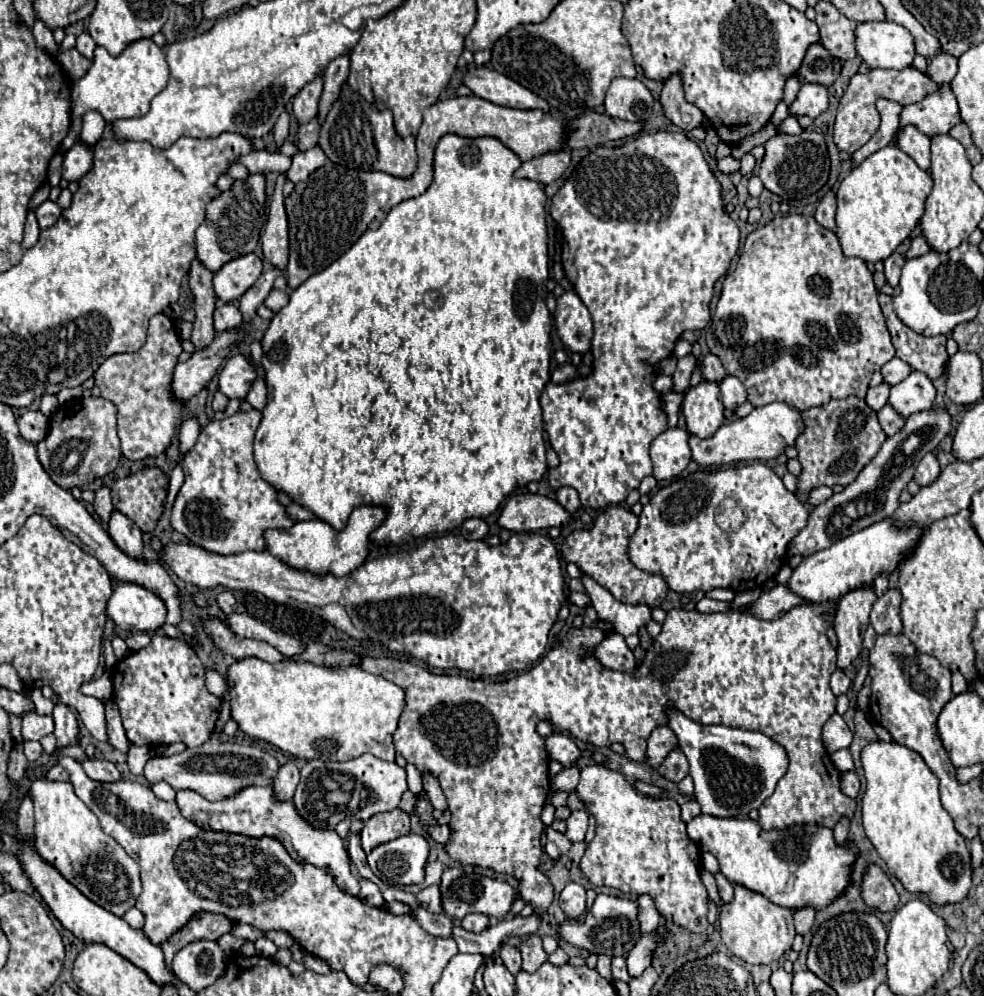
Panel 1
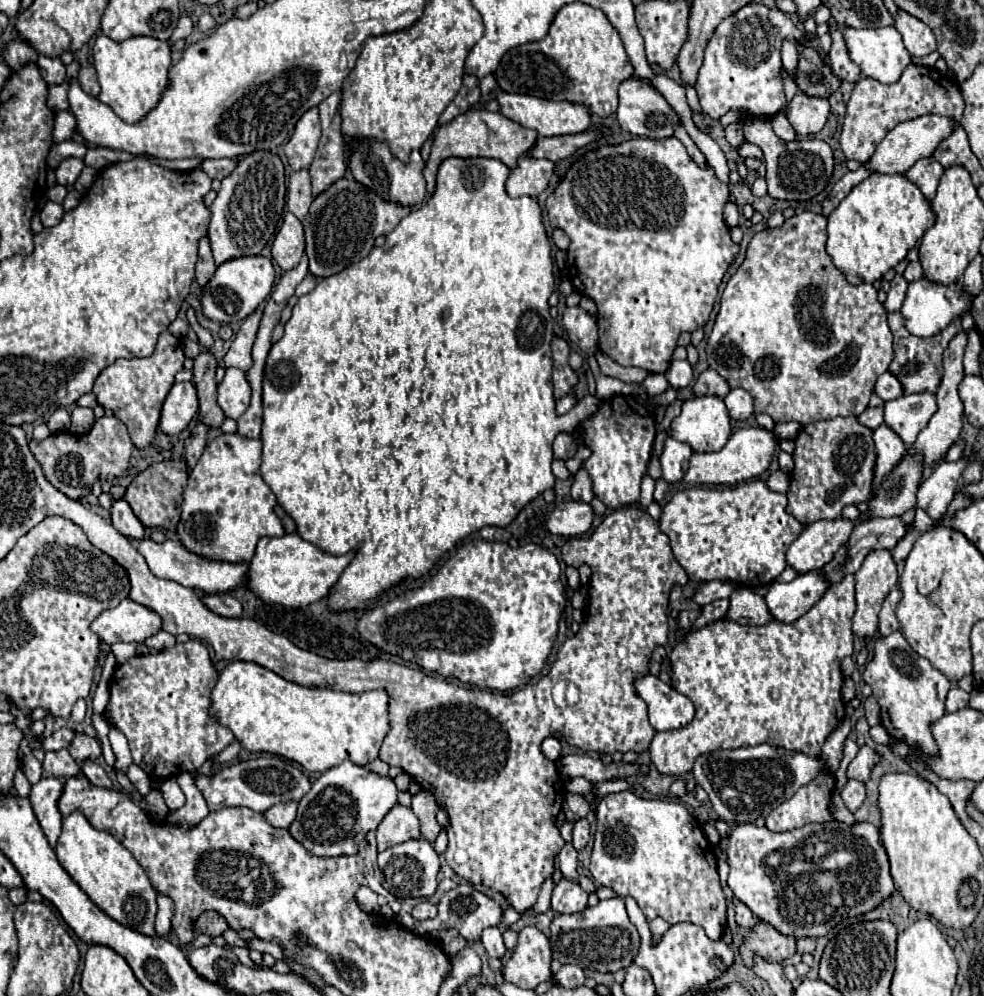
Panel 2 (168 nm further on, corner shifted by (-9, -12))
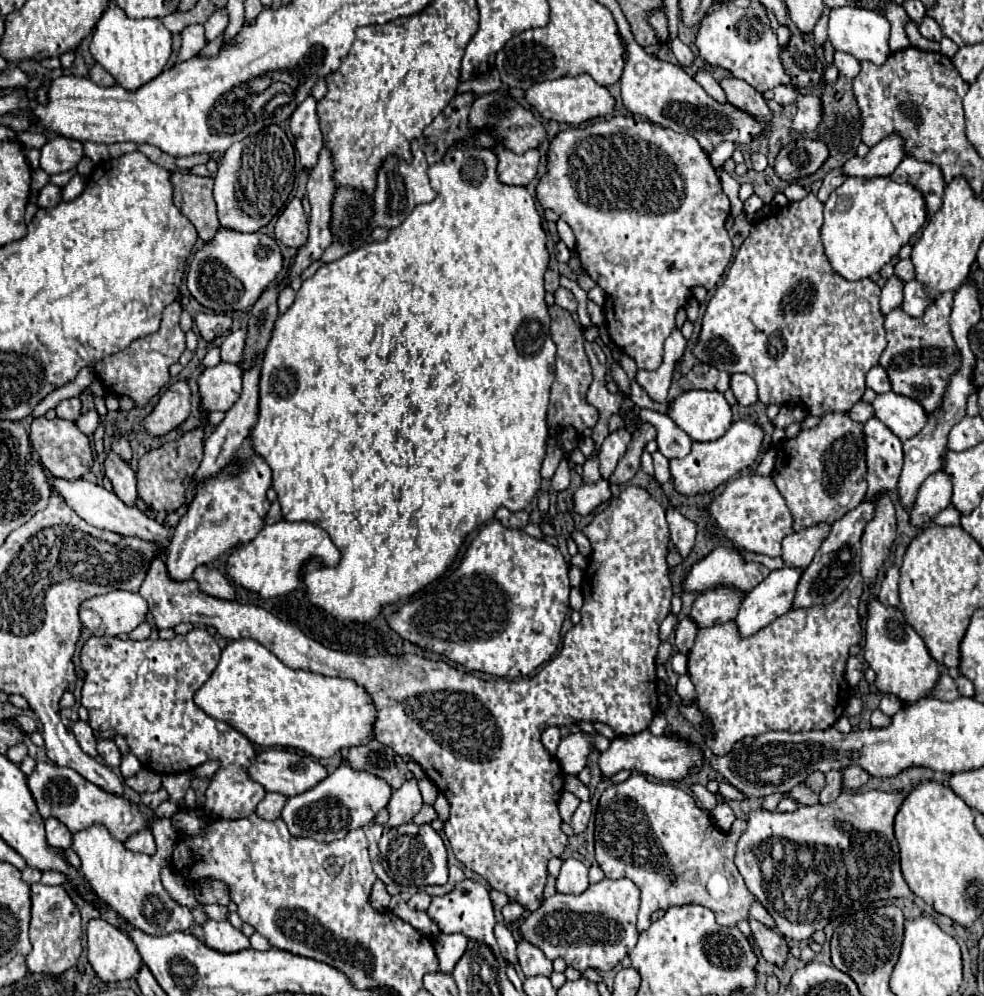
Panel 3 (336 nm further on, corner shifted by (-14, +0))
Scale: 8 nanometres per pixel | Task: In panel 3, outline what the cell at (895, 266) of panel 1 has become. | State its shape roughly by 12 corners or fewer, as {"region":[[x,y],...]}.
{"region":[[890,277],[880,295],[882,315],[902,303],[902,281]]}

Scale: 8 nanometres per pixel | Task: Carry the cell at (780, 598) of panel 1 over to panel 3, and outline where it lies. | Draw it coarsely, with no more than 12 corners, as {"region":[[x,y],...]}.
{"region":[[718,587],[692,603],[700,629],[728,623],[744,593]]}

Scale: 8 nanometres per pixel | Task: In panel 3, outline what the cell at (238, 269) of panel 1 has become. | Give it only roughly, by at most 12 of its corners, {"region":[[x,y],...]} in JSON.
{"region":[[220,227],[190,257],[202,307],[244,311],[278,277],[282,253],[260,231]]}

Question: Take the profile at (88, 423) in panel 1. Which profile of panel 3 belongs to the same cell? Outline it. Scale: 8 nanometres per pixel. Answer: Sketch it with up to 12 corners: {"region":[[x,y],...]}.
{"region":[[38,417],[30,445],[46,471],[78,479],[92,467],[74,421]]}

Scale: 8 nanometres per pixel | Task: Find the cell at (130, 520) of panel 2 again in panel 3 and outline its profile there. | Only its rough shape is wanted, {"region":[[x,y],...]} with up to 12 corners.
{"region":[[114,451],[106,455],[104,473],[114,493],[136,505],[136,473]]}

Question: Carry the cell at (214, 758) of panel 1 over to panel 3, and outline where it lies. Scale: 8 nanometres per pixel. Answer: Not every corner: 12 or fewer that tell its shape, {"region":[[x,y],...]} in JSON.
{"region":[[268,749],[248,773],[266,791],[304,793],[328,777],[314,757]]}

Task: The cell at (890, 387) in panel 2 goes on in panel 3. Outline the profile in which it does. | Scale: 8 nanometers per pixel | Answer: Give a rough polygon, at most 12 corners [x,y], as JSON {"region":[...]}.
{"region":[[876,365],[866,373],[866,387],[888,393],[886,371]]}

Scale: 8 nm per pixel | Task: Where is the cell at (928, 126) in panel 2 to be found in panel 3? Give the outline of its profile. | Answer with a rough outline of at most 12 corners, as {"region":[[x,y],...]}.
{"region":[[890,135],[842,165],[848,177],[888,177],[904,159]]}

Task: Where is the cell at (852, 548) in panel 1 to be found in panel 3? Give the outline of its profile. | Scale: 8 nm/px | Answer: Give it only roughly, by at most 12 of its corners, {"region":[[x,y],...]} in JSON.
{"region":[[800,569],[772,571],[734,619],[750,637],[792,609]]}

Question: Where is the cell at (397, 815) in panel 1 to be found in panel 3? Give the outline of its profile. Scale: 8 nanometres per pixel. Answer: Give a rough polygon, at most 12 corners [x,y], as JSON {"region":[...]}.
{"region":[[416,779],[390,797],[390,827],[410,823],[422,807]]}

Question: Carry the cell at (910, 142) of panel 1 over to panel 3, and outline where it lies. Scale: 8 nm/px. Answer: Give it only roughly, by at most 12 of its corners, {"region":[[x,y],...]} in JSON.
{"region":[[904,157],[890,175],[914,185],[928,215],[942,207],[944,181],[936,165]]}

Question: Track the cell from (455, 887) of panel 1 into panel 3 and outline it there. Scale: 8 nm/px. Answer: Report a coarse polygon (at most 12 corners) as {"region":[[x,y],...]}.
{"region":[[472,879],[434,897],[428,917],[440,933],[490,945],[496,957],[494,907]]}

